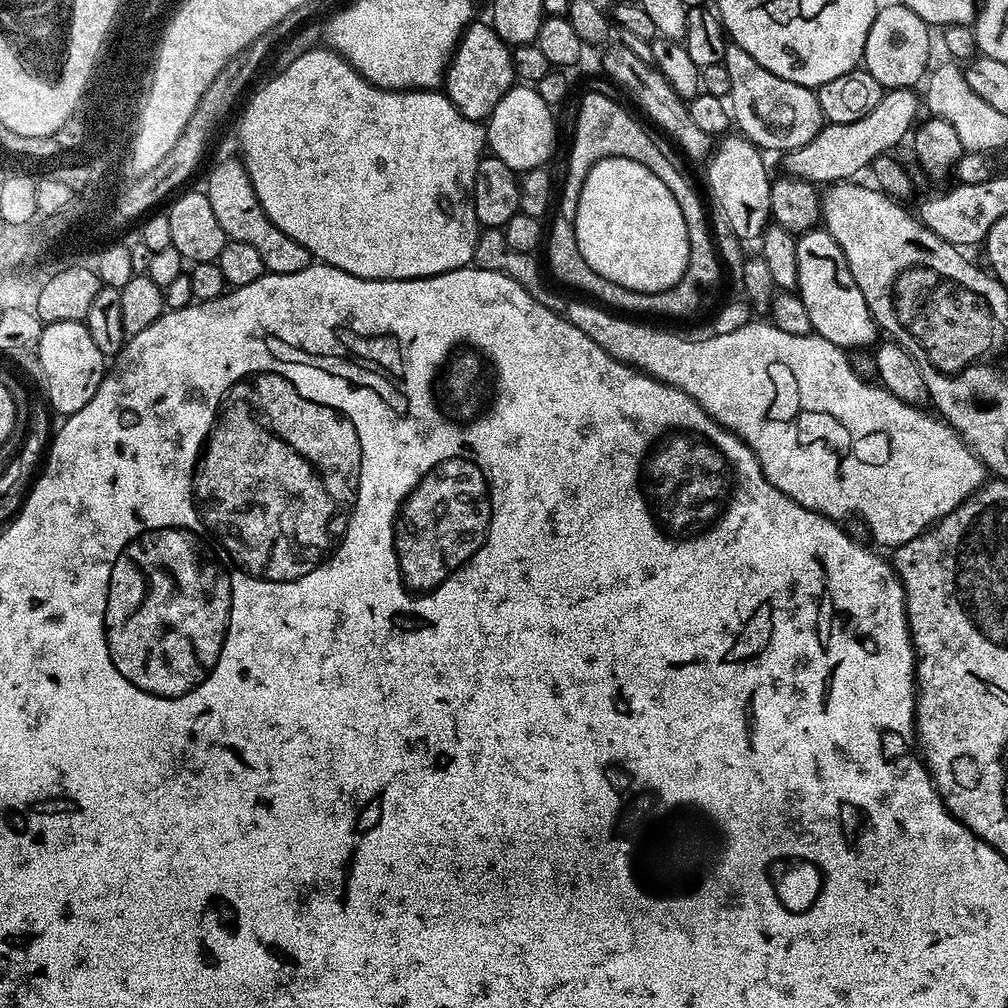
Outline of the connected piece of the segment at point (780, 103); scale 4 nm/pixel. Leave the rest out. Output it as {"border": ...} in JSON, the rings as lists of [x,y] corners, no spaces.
{"border":[[[729,43],[723,71],[728,71],[728,92],[730,97],[730,116],[738,127],[739,135],[747,137],[757,148],[787,154],[798,146],[806,146],[814,134],[818,134],[825,123],[820,113],[815,91],[798,82],[786,82],[778,74],[770,74],[766,66],[758,66],[746,50],[737,44]]]}

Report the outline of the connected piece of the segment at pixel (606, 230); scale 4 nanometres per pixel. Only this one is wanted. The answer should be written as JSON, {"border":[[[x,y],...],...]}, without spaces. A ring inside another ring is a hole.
{"border":[[[621,156],[598,161],[590,174],[586,174],[574,208],[578,250],[582,250],[582,258],[586,258],[586,262],[590,262],[590,267],[598,270],[602,278],[645,294],[670,290],[682,278],[690,258],[688,223],[682,218],[678,202],[674,202],[674,194],[670,194],[665,183],[652,174],[650,169],[642,166],[642,163]]]}

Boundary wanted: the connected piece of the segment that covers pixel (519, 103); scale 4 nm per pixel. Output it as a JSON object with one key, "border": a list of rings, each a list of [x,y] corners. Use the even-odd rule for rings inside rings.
{"border":[[[514,86],[502,98],[502,102],[498,102],[498,106],[494,106],[492,115],[486,121],[486,144],[490,149],[491,155],[502,158],[502,162],[506,162],[506,166],[510,166],[519,174],[528,172],[532,168],[543,168],[549,162],[552,151],[556,148],[556,120],[552,117],[554,112],[553,105],[542,102],[542,94],[536,92],[532,86]]]}

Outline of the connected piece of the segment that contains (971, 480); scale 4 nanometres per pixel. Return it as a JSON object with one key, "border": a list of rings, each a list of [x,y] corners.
{"border":[[[584,298],[576,299],[580,300],[574,301],[573,304],[571,301],[566,308],[566,315],[571,324],[578,326],[578,330],[582,330],[582,334],[586,334],[586,338],[594,338],[594,342],[598,342],[598,346],[602,346],[602,350],[606,350],[606,354],[610,354],[614,359],[620,360],[623,364],[631,364],[633,368],[639,368],[641,372],[648,373],[656,380],[660,380],[664,384],[673,384],[675,388],[681,388],[683,392],[690,394],[690,398],[694,398],[694,402],[698,402],[698,406],[702,406],[702,410],[706,410],[706,414],[714,417],[721,428],[739,436],[744,443],[750,446],[750,450],[760,459],[765,481],[771,484],[775,491],[794,498],[796,505],[806,506],[810,510],[820,512],[823,516],[836,518],[839,517],[839,512],[845,512],[848,516],[861,516],[866,523],[872,524],[873,538],[878,543],[885,544],[888,550],[894,550],[898,546],[910,542],[910,538],[931,528],[937,520],[941,520],[946,514],[953,512],[962,501],[967,500],[985,483],[986,469],[983,462],[964,443],[964,439],[952,429],[951,424],[931,411],[929,411],[930,413],[924,412],[928,410],[921,410],[915,404],[902,402],[894,394],[887,392],[879,383],[871,384],[870,381],[863,380],[852,369],[852,364],[848,361],[849,353],[826,338],[815,334],[786,334],[771,322],[765,322],[765,324],[753,322],[742,326],[742,330],[732,331],[731,334],[708,334],[705,340],[691,340],[688,336],[667,332],[664,329],[667,327],[617,314],[599,303],[589,302]]]}

